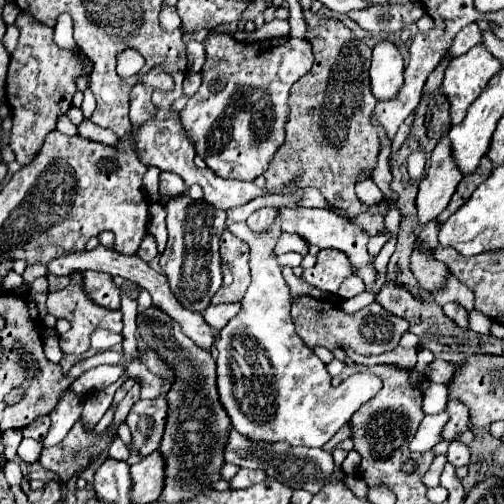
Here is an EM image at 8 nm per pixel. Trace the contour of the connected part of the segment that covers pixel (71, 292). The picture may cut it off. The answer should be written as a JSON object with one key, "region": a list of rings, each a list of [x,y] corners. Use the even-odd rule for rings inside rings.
{"region":[[[71,274],[71,282],[69,282],[63,290],[49,292],[47,312],[71,322],[71,330],[59,336],[59,348],[61,348],[61,352],[65,352],[65,354],[83,354],[83,352],[87,352],[91,347],[91,334],[93,334],[93,330],[97,330],[97,328],[107,328],[107,330],[117,332],[117,334],[123,330],[121,312],[119,312],[119,310],[107,310],[107,308],[95,304],[95,302],[87,296],[87,292],[85,292],[85,288],[83,288],[83,278],[81,278],[81,274]]]}

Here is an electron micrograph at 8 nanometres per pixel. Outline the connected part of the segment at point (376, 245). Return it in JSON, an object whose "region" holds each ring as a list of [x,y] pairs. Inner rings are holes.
{"region":[[[391,233],[388,234],[377,234],[377,236],[371,236],[369,238],[369,244],[367,244],[367,248],[369,248],[369,254],[375,258],[379,252],[381,252],[381,248],[383,245],[391,238]]]}

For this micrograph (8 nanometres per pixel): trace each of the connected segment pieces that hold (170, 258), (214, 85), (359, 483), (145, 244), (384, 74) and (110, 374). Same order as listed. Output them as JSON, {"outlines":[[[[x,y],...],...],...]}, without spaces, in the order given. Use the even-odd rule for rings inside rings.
{"outlines":[[[[181,196],[169,204],[167,210],[167,230],[169,242],[165,252],[161,254],[161,268],[173,288],[175,298],[183,308],[193,312],[203,312],[215,292],[221,288],[221,256],[219,256],[219,238],[225,230],[225,212],[211,208],[203,200],[191,200],[189,196]]],[[[227,32],[211,34],[205,40],[205,64],[201,68],[203,84],[181,110],[181,124],[187,132],[187,138],[195,146],[195,152],[205,160],[207,168],[211,168],[221,178],[245,182],[253,182],[257,176],[261,176],[273,160],[275,152],[285,144],[285,122],[289,118],[289,88],[295,84],[295,80],[305,76],[311,66],[313,54],[305,38],[285,36],[241,44]],[[253,116],[267,116],[267,132],[263,136],[253,130]]],[[[356,474],[347,475],[345,485],[355,494],[355,496],[366,498],[368,486],[364,480]]],[[[145,236],[145,240],[141,242],[137,255],[145,262],[150,262],[157,256],[157,246],[155,246],[155,240],[153,236]]],[[[383,40],[373,50],[373,62],[371,62],[371,94],[377,98],[377,102],[393,100],[397,98],[401,86],[403,86],[403,56],[397,50],[397,46],[389,40]]],[[[125,364],[91,368],[91,370],[83,372],[83,374],[71,384],[71,390],[73,390],[77,396],[87,396],[87,394],[91,394],[91,392],[103,390],[103,388],[107,388],[109,384],[117,382],[123,372],[125,372]]]]}

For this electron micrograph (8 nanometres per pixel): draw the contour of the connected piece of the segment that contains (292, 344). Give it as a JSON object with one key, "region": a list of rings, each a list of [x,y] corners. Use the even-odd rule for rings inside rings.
{"region":[[[275,220],[273,228],[265,236],[253,236],[253,230],[247,228],[245,222],[229,222],[227,230],[237,238],[245,240],[251,246],[251,286],[247,288],[245,298],[241,300],[241,312],[219,332],[217,348],[217,392],[219,402],[229,414],[233,428],[251,440],[283,440],[291,446],[323,446],[331,440],[331,436],[353,416],[353,412],[373,398],[382,388],[379,376],[371,372],[355,372],[339,386],[331,385],[331,376],[313,350],[295,336],[293,340],[277,340],[273,334],[273,320],[293,322],[289,308],[291,308],[291,294],[281,276],[281,268],[273,254],[273,248],[281,236],[281,222]]]}

